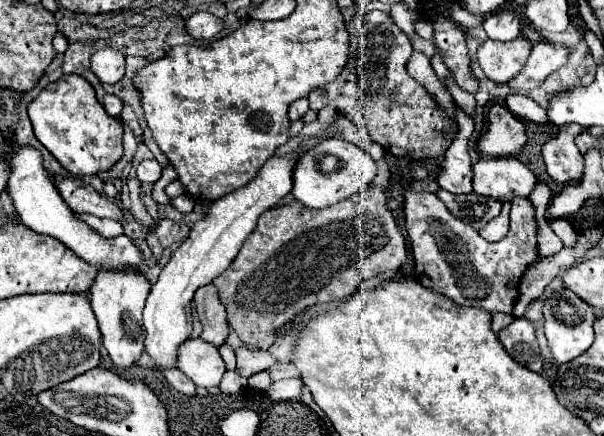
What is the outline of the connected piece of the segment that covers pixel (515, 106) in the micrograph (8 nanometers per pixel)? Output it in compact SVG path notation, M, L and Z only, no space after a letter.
M513 93L507 97L507 109L511 113L515 113L521 119L529 119L537 125L547 125L547 113L543 107L539 107L531 97L521 95L521 93Z

